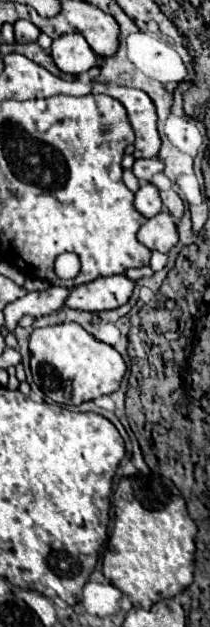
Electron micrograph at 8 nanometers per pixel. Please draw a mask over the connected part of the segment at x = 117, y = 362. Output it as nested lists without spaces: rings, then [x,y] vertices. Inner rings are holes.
[[[77,323],[33,329],[29,337],[29,351],[35,385],[59,405],[63,405],[67,399],[79,405],[83,401],[93,401],[101,395],[109,395],[119,389],[127,371],[123,357],[111,345],[97,341]]]

